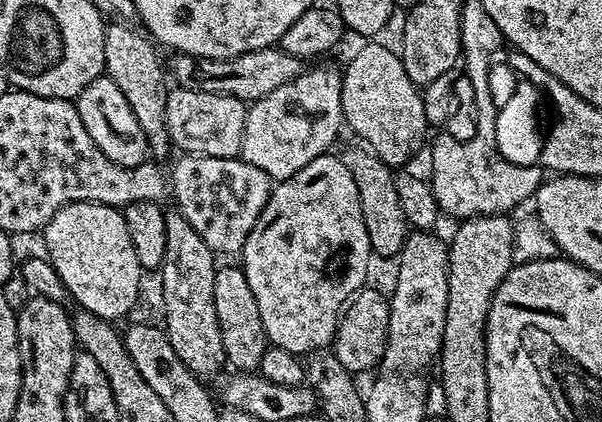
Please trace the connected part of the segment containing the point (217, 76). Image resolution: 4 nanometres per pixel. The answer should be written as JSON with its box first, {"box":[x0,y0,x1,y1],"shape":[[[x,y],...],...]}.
{"box":[167,46,303,102],"shape":[[[279,46],[251,50],[247,54],[239,54],[226,60],[212,60],[198,56],[180,54],[168,61],[167,72],[182,88],[194,88],[200,92],[218,92],[224,96],[234,96],[246,102],[259,98],[267,98],[271,90],[277,90],[287,82],[291,82],[303,71],[303,61],[284,52]]]}

